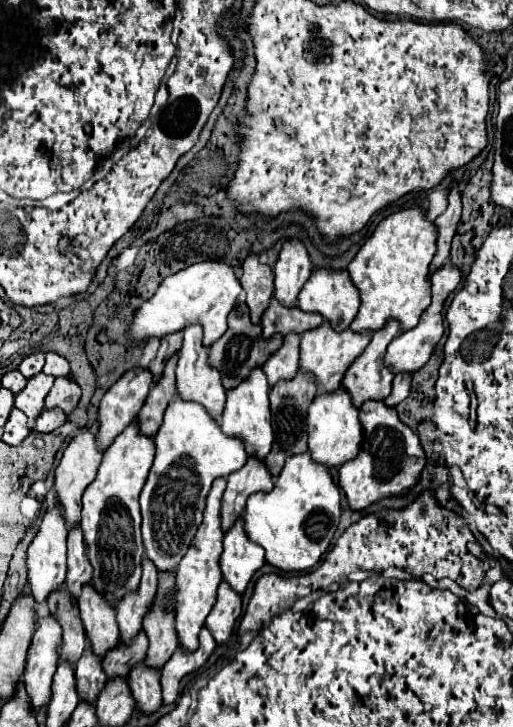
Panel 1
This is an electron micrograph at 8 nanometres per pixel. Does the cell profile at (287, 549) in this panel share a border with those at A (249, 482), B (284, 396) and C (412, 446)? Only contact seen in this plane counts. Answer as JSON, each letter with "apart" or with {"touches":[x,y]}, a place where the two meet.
{"A":{"touches":[254,493]},"B":{"touches":[287,460]},"C":{"touches":[339,488]}}

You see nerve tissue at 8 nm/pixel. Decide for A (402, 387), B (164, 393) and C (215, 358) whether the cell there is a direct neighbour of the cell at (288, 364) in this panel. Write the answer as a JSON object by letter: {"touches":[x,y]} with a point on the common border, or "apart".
{"A":"apart","B":"apart","C":{"touches":[275,352]}}

